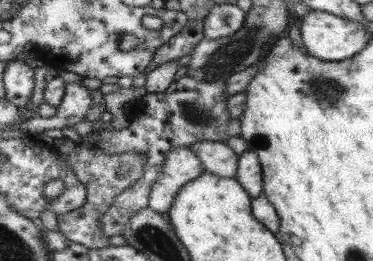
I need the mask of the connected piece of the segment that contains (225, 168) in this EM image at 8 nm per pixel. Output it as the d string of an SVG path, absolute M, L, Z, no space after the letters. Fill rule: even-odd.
M206 140L194 144L191 149L201 159L206 172L221 178L236 178L239 155L226 143Z

